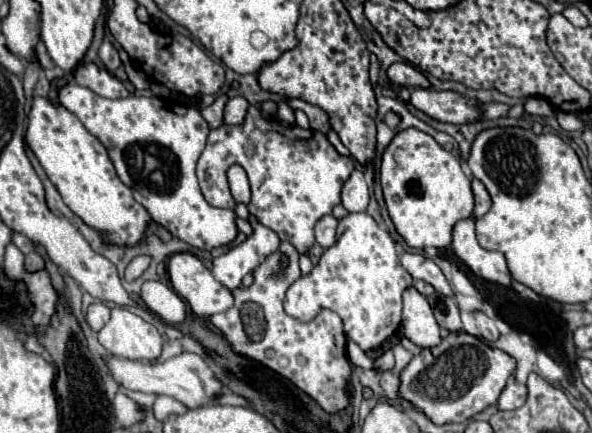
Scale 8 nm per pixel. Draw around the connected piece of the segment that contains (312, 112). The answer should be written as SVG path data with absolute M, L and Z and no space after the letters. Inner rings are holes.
M291 99L289 105L291 105L293 109L301 109L301 111L309 117L313 131L321 131L321 133L329 133L329 131L331 131L329 115L327 115L321 107L313 107L313 105L305 103L303 99Z

